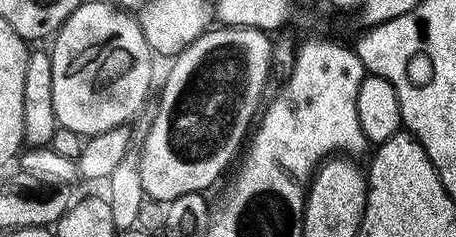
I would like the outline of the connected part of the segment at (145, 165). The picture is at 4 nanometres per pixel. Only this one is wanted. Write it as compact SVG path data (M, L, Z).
M215 26L170 61L159 109L153 112L151 128L142 137L143 148L138 151L144 197L166 202L181 198L181 194L206 193L207 187L217 183L219 175L236 163L265 100L262 90L270 74L272 41L259 28Z

